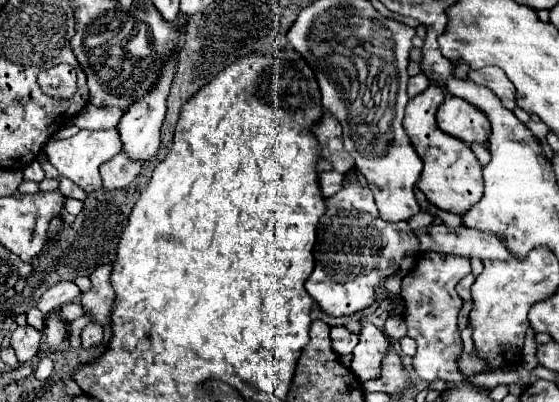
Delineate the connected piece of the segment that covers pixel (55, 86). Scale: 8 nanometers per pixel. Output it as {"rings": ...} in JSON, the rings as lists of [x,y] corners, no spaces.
{"rings":[[[59,64],[51,70],[43,70],[37,78],[41,90],[47,96],[53,98],[71,98],[77,92],[77,76],[75,76],[75,68],[69,64]]]}

